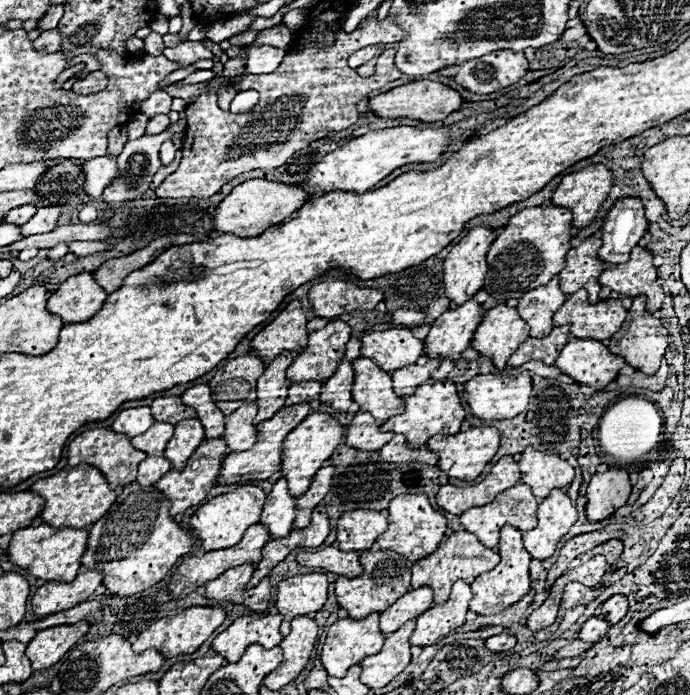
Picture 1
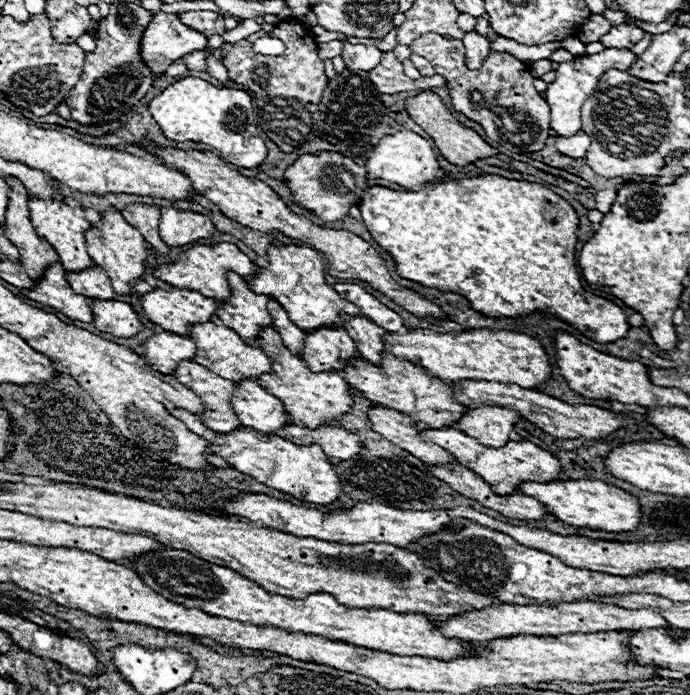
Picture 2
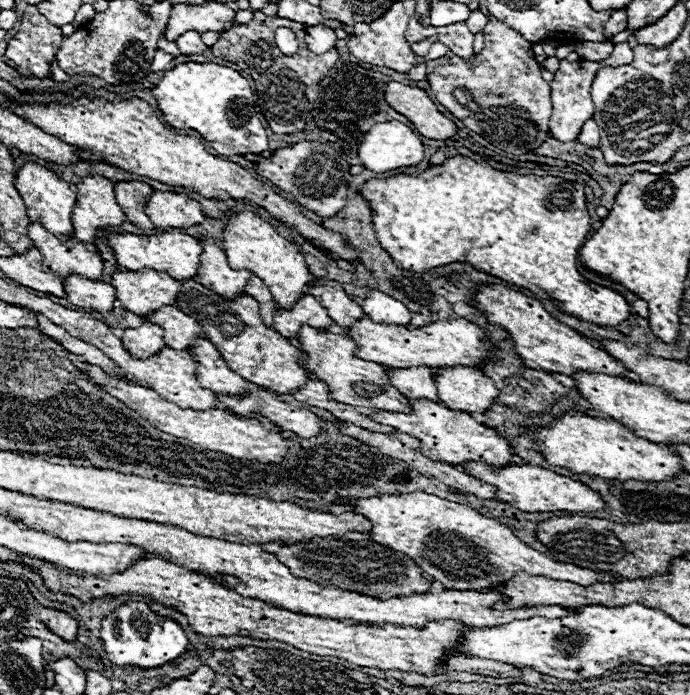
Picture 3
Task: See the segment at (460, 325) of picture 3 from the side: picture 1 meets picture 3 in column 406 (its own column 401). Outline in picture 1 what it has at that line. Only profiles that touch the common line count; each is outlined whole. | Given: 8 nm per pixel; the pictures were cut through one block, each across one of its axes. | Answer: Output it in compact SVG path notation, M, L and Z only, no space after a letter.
M406 328L362 334L362 356L374 360L384 372L394 372L414 364L424 350L424 342Z

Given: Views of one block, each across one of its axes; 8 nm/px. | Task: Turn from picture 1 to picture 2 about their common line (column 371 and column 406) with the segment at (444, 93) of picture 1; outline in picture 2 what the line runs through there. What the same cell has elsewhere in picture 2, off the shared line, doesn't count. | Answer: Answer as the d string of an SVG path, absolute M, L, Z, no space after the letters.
M422 92L414 98L406 98L406 112L420 128L424 128L424 132L434 140L440 154L454 166L468 166L468 164L474 164L476 160L492 158L498 154L498 150L492 148L488 142L484 142L484 138L476 130L466 128L462 122L458 122L452 116L452 112L446 108L442 98L434 92Z

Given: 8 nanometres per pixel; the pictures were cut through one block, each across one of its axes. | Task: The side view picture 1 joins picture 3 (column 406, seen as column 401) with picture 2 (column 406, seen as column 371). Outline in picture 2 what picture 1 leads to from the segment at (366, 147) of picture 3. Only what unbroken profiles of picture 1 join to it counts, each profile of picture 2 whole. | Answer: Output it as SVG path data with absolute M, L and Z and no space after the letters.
M408 130L396 132L394 136L384 136L376 144L374 152L368 156L366 168L368 168L370 176L384 178L384 180L394 182L394 184L408 188L408 190L410 190L410 186L418 186L418 184L426 184L426 182L434 184L442 178L442 168L438 166L432 144L426 138L422 138L414 132L408 132Z

